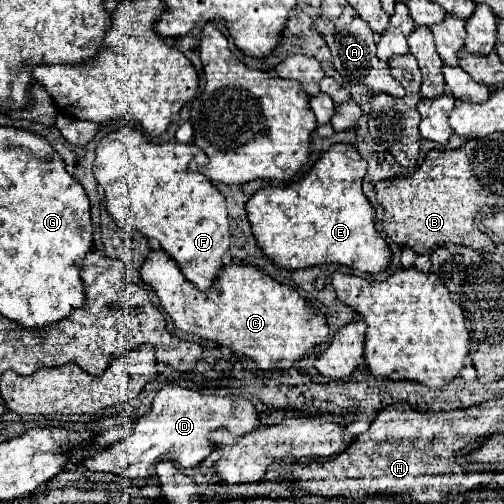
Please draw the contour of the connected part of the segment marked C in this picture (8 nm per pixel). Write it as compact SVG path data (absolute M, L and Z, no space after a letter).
M151 250L141 266L141 278L157 292L161 308L181 332L227 346L235 354L255 360L261 370L287 370L329 336L327 320L317 308L255 266L225 266L213 286L201 292L183 276L171 256Z

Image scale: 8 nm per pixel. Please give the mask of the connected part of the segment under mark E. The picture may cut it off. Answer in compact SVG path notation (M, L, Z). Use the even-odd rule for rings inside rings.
M351 144L325 150L313 168L289 186L263 186L247 202L253 236L263 254L281 268L297 270L319 264L343 264L377 274L391 264L391 250L375 230L375 210L361 190L367 162Z

